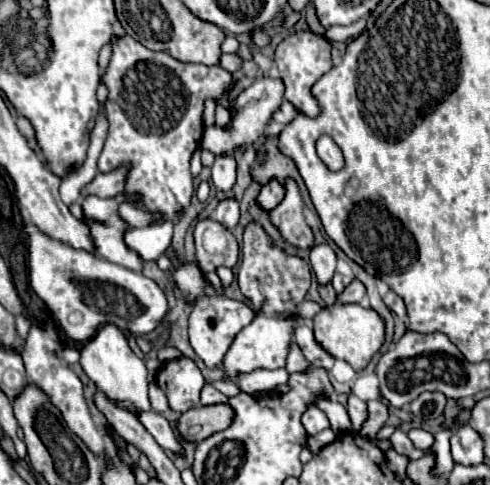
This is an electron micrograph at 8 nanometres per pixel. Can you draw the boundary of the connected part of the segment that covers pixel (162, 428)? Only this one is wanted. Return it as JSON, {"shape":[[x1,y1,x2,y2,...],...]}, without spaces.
{"shape":[[139,411,137,413,137,419,141,421,141,425,153,435,153,439,165,447,165,449,171,449,171,451,179,451,181,449,181,441,179,437,173,433,171,425,155,411]]}

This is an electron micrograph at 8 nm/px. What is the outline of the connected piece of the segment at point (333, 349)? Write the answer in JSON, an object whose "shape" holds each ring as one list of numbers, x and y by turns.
{"shape":[[335,303,331,307,321,309,313,317,313,331,317,343,335,359,347,361,355,371,363,371,371,357,379,351,385,341,385,323,373,309,363,309,361,305]]}

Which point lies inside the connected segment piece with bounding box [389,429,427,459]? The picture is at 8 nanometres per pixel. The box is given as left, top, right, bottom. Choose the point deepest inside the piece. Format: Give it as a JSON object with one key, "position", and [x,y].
{"position":[399,441]}

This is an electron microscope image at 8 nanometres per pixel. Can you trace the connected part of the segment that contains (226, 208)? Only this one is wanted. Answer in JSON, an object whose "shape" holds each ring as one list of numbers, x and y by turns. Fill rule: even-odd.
{"shape":[[225,199,217,205,217,209,213,211,211,219,215,219,217,223,221,223,227,229,235,229,235,225,239,223,239,203,233,199]]}

